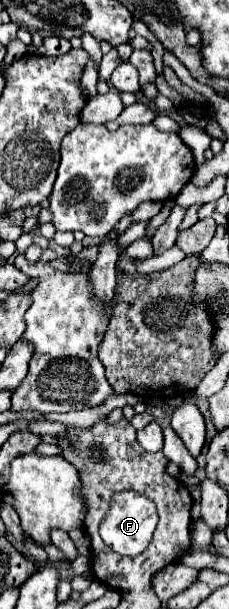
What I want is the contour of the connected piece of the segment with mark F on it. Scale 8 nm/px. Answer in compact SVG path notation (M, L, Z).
M119 491L111 497L111 505L100 525L99 533L105 544L113 551L117 551L119 555L135 557L143 553L151 543L157 521L159 517L157 517L155 503L149 497L143 497L141 493L135 491Z

